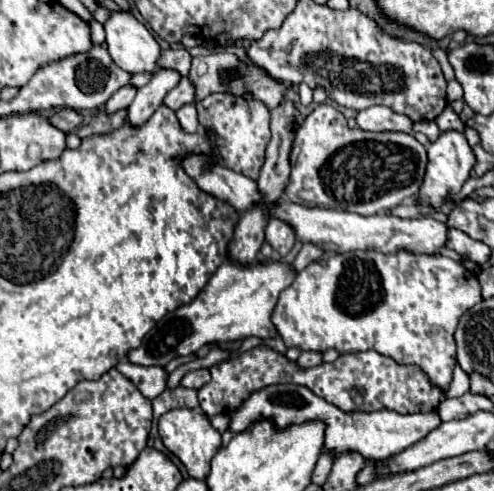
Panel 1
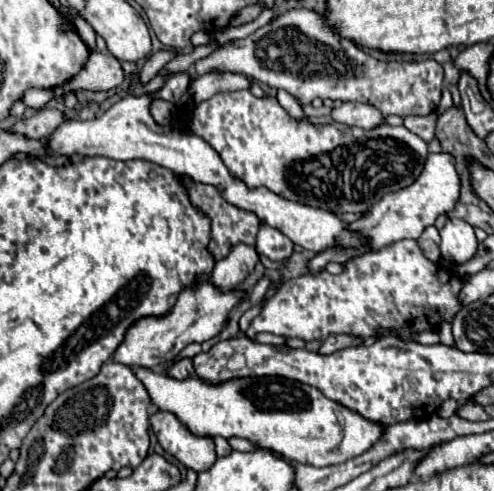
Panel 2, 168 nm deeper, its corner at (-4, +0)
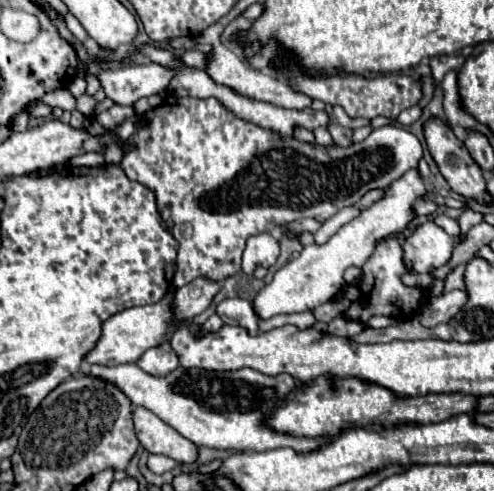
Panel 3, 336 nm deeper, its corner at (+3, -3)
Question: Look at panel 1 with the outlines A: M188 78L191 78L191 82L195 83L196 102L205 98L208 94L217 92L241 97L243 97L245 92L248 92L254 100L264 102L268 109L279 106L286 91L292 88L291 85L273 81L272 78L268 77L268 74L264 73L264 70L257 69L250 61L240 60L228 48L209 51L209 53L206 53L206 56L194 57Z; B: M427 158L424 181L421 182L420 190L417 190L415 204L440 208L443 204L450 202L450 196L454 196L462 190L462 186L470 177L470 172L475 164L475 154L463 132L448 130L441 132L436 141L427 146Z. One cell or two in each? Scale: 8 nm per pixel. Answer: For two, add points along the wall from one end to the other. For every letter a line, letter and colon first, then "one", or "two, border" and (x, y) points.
A: one
B: one

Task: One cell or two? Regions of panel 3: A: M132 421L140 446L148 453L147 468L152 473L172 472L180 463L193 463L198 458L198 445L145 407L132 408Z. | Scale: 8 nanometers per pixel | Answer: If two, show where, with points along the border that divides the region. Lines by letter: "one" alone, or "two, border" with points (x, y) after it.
A: two, border (148, 454), (153, 452), (166, 454), (178, 464)

